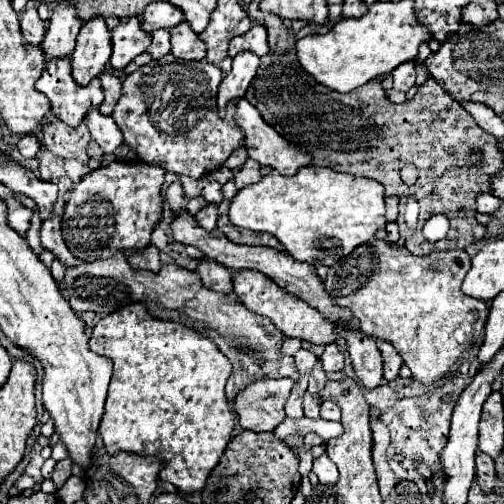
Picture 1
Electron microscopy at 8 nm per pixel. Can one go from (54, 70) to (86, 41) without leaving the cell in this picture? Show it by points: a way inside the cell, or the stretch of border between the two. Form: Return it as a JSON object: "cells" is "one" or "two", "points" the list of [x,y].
{"cells":"two","points":[[70,58],[72,76],[74,82],[77,83],[77,85],[87,86],[95,77],[98,77]]}

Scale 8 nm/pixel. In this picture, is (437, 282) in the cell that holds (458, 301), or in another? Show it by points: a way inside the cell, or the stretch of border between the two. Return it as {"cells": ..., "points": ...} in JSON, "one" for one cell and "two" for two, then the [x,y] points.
{"cells":"one","points":[[437,296]]}

